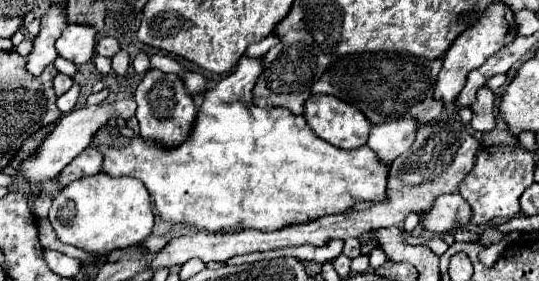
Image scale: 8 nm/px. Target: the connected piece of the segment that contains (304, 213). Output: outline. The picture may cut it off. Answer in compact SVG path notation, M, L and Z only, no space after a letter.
M241 56L235 70L217 86L203 94L193 134L177 148L161 148L155 142L135 136L131 128L105 124L93 140L103 140L103 172L109 176L131 176L145 184L161 220L187 222L207 232L239 232L245 228L273 232L283 226L317 220L327 214L339 214L355 202L385 202L389 164L361 146L357 150L339 150L325 140L317 140L303 116L287 108L259 108L251 102L251 90L261 76L261 58Z

